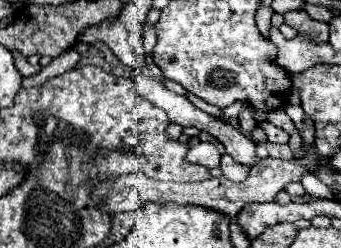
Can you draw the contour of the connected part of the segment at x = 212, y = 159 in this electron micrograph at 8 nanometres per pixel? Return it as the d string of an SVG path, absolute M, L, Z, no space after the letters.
M199 141L197 145L191 145L191 147L189 147L187 161L189 161L189 163L201 163L201 165L205 165L207 169L213 169L213 167L219 167L219 163L221 163L221 153L217 151L217 147L215 147L213 143Z

